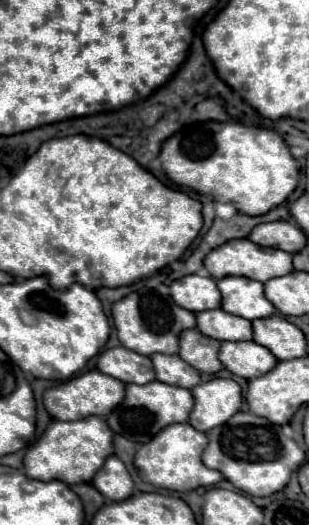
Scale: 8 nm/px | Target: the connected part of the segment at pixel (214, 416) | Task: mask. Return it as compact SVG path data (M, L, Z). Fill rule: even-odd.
M213 377L191 389L195 397L195 407L191 411L189 423L199 431L209 431L223 425L233 413L241 409L243 395L241 387L233 379Z

